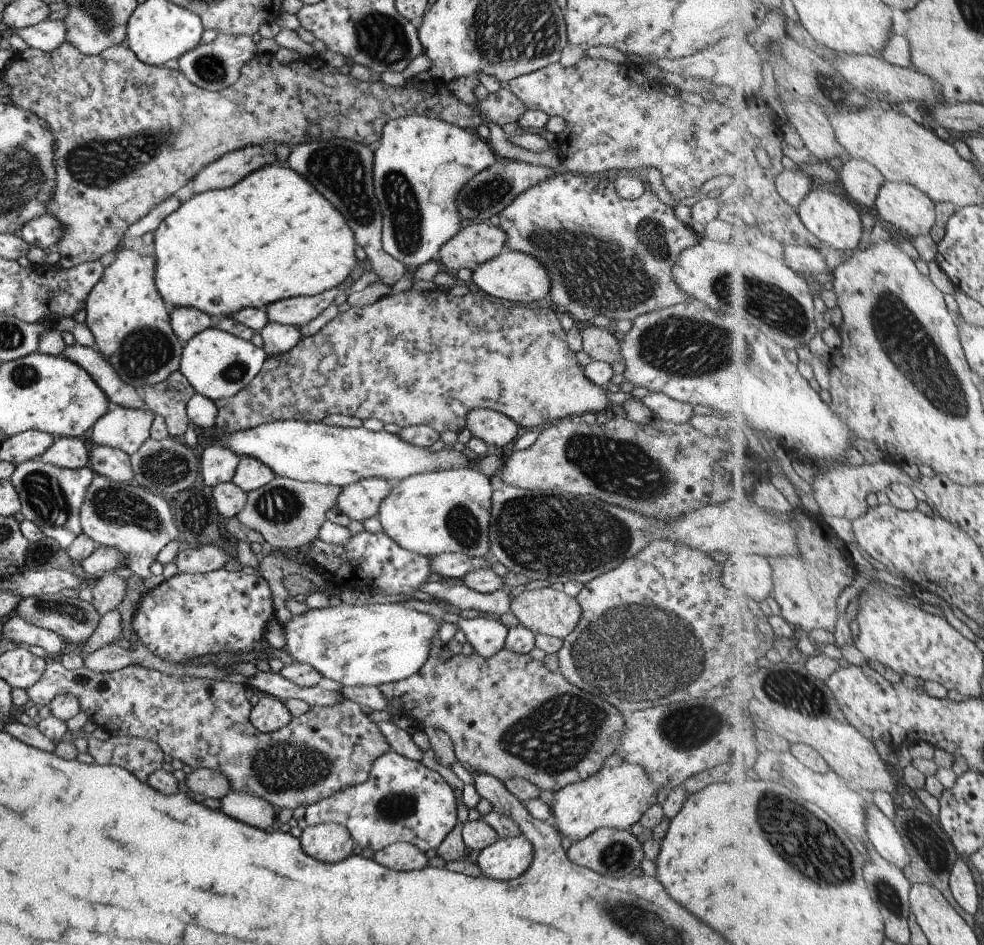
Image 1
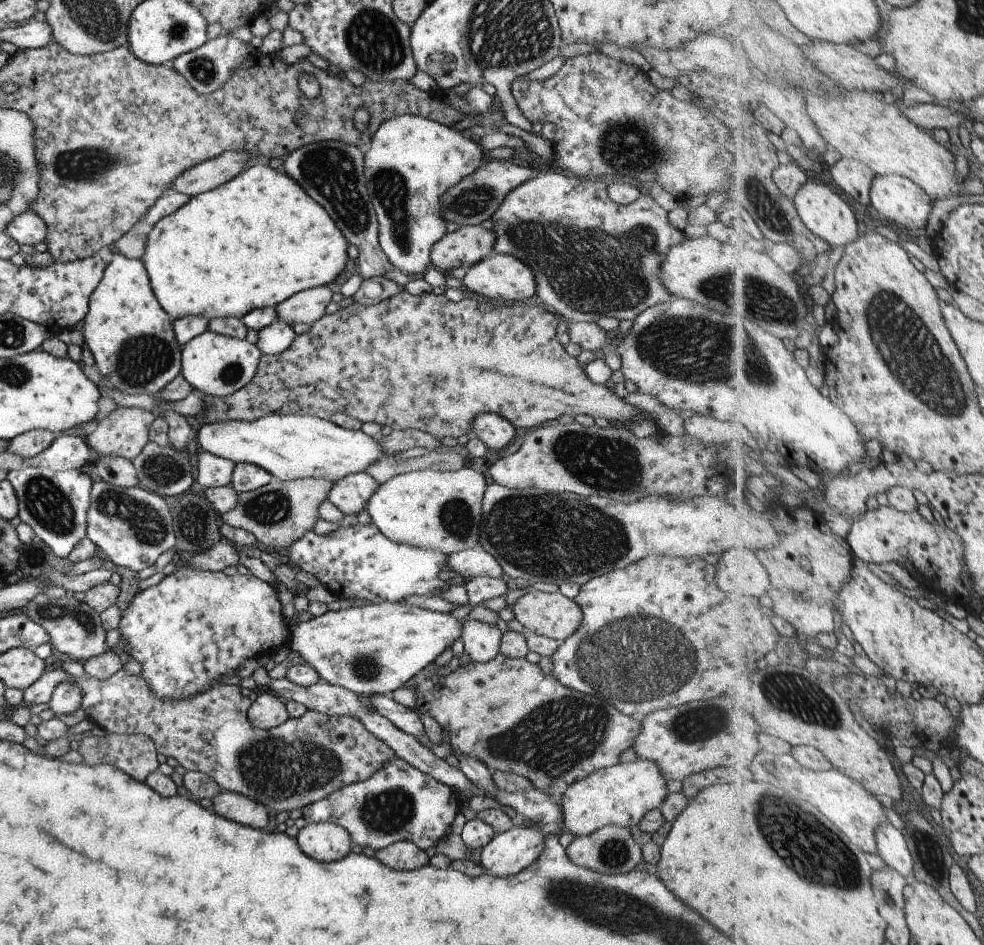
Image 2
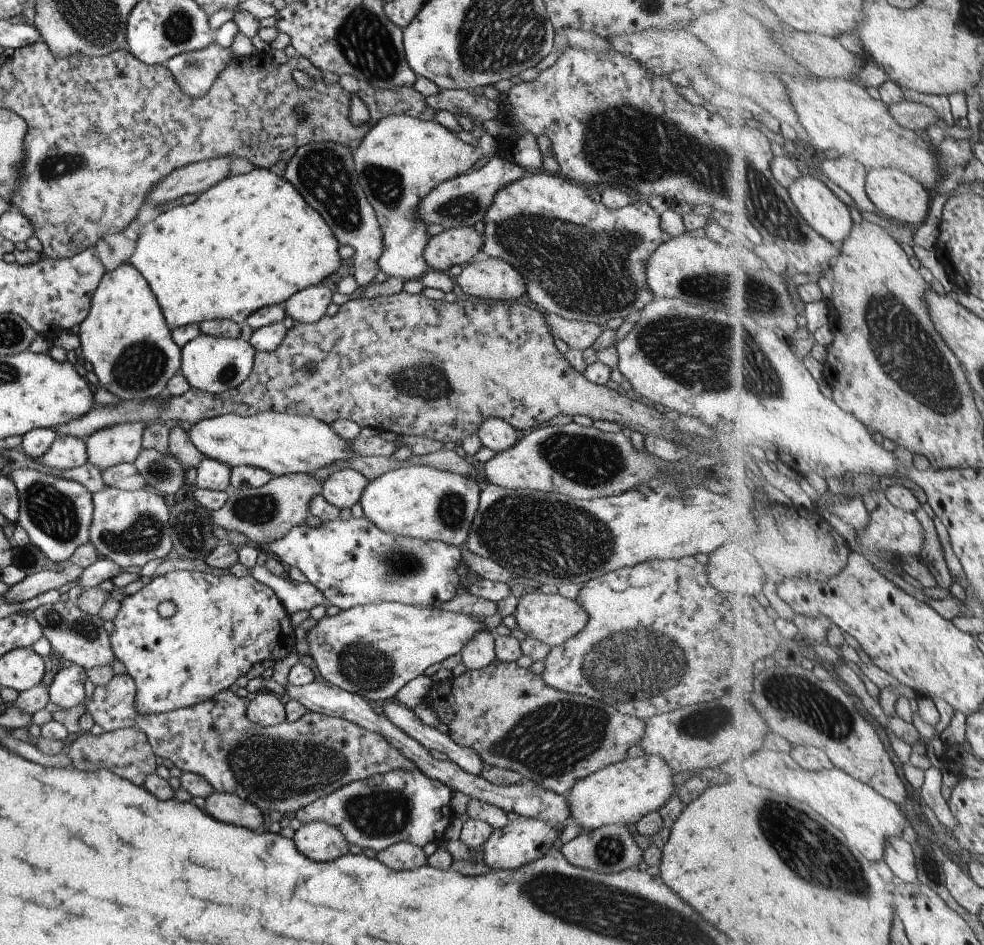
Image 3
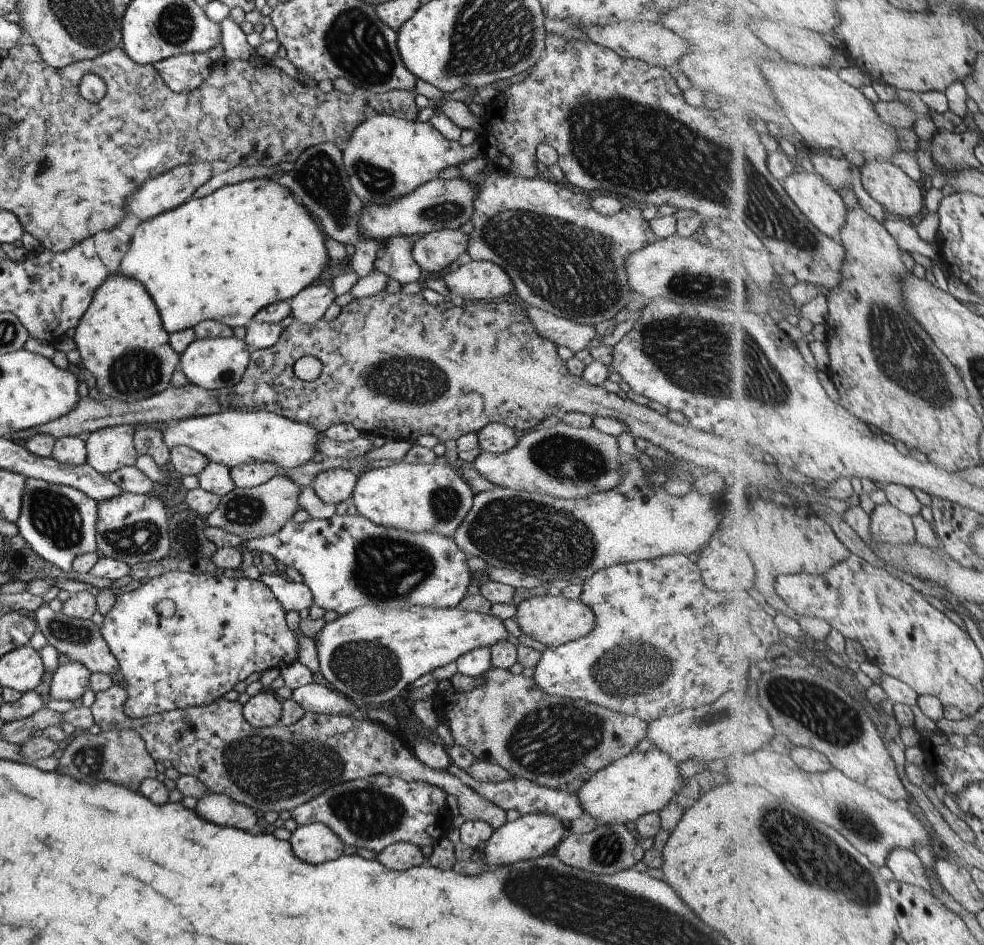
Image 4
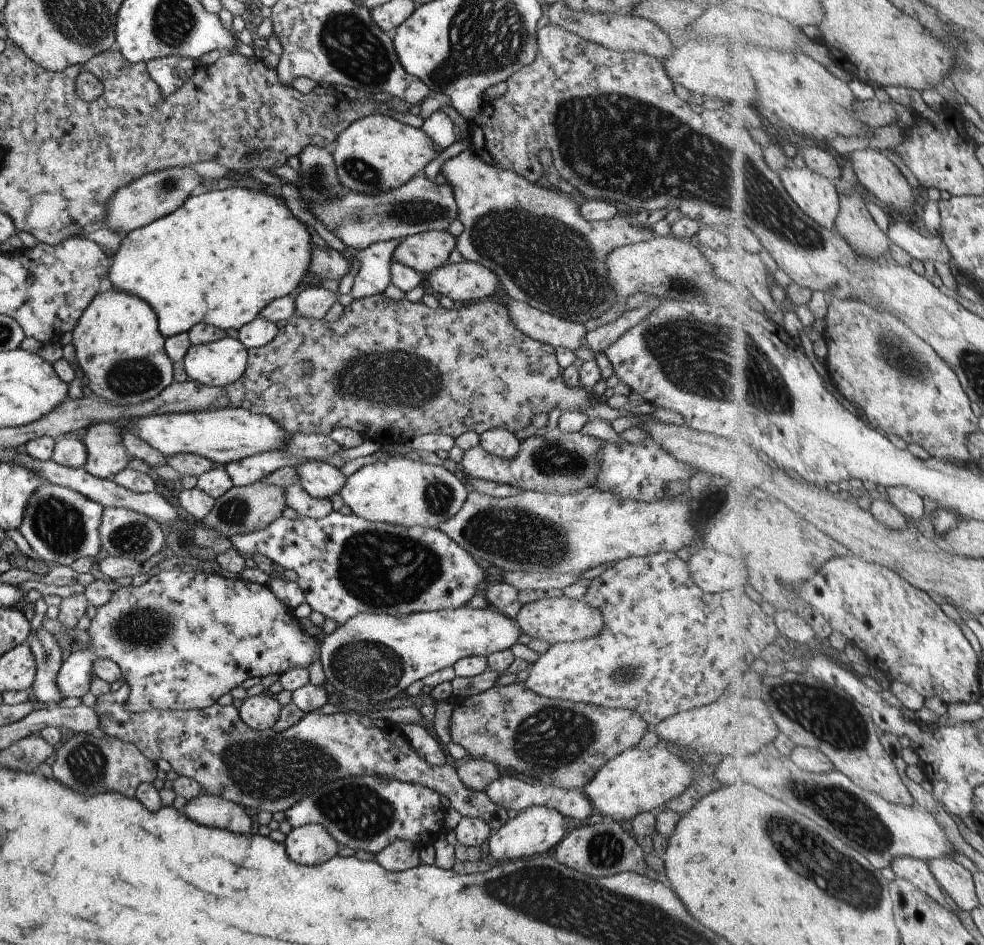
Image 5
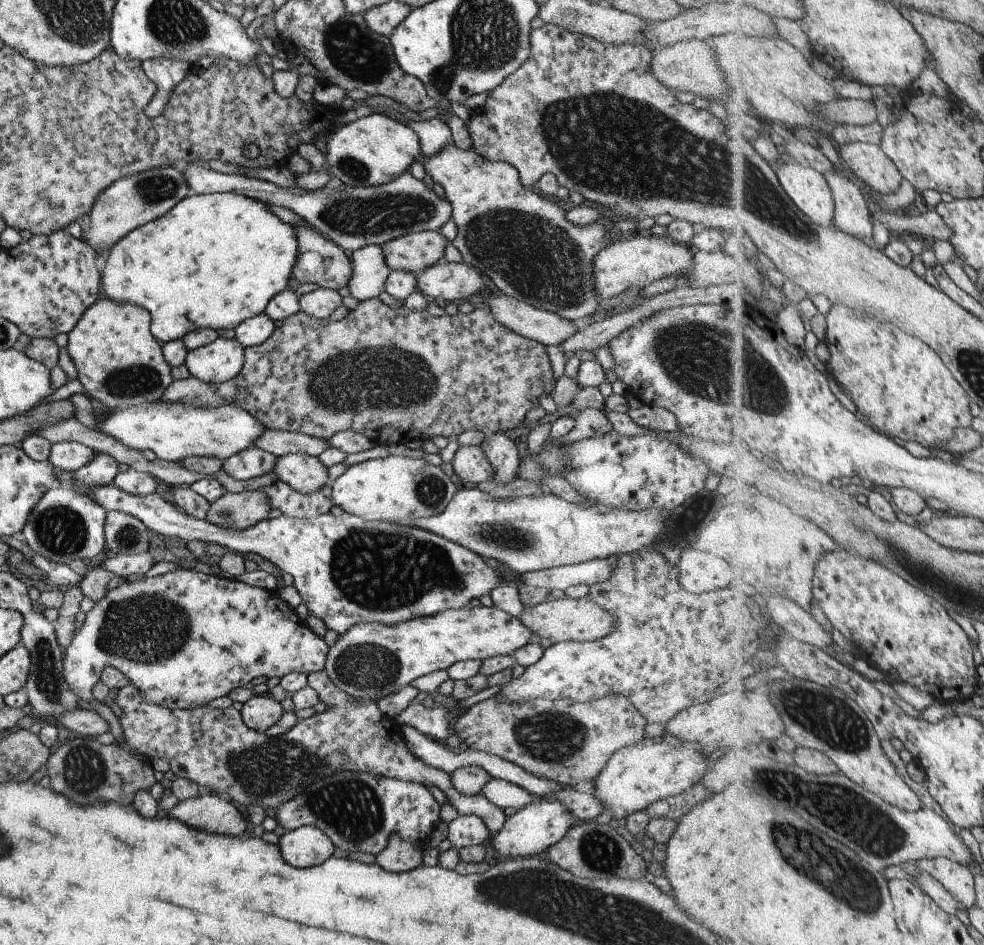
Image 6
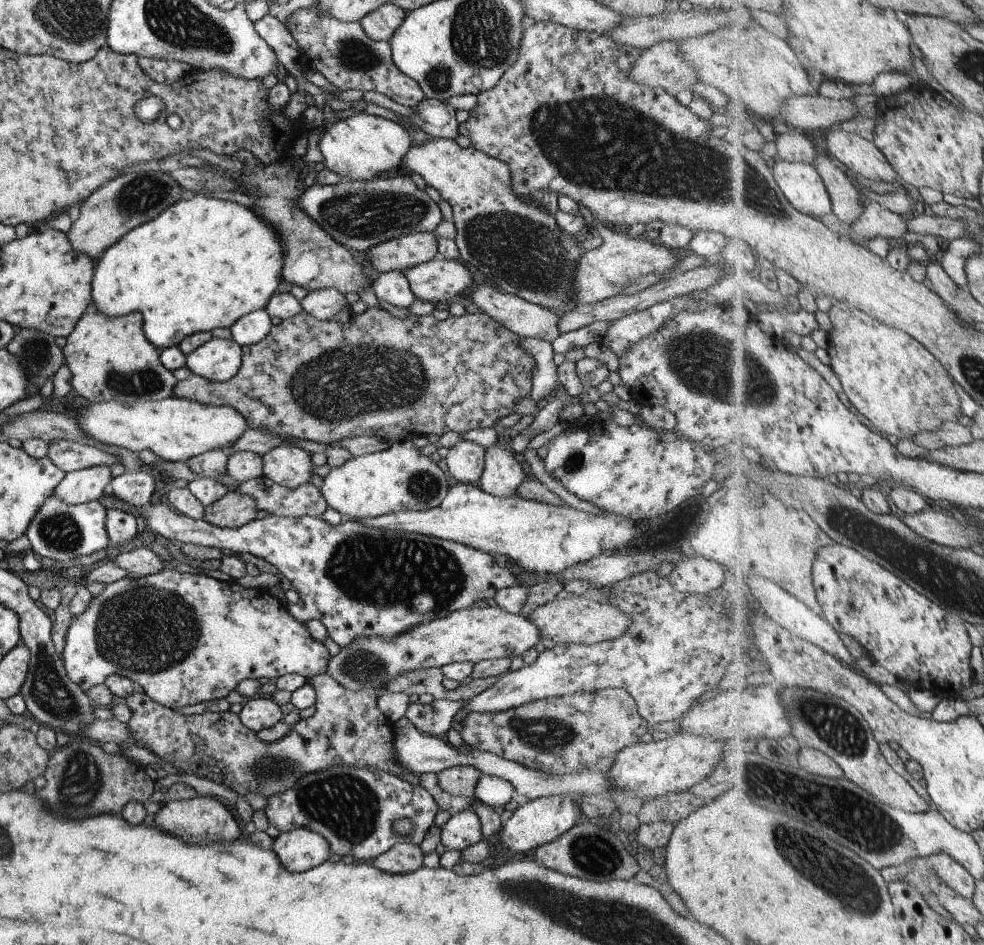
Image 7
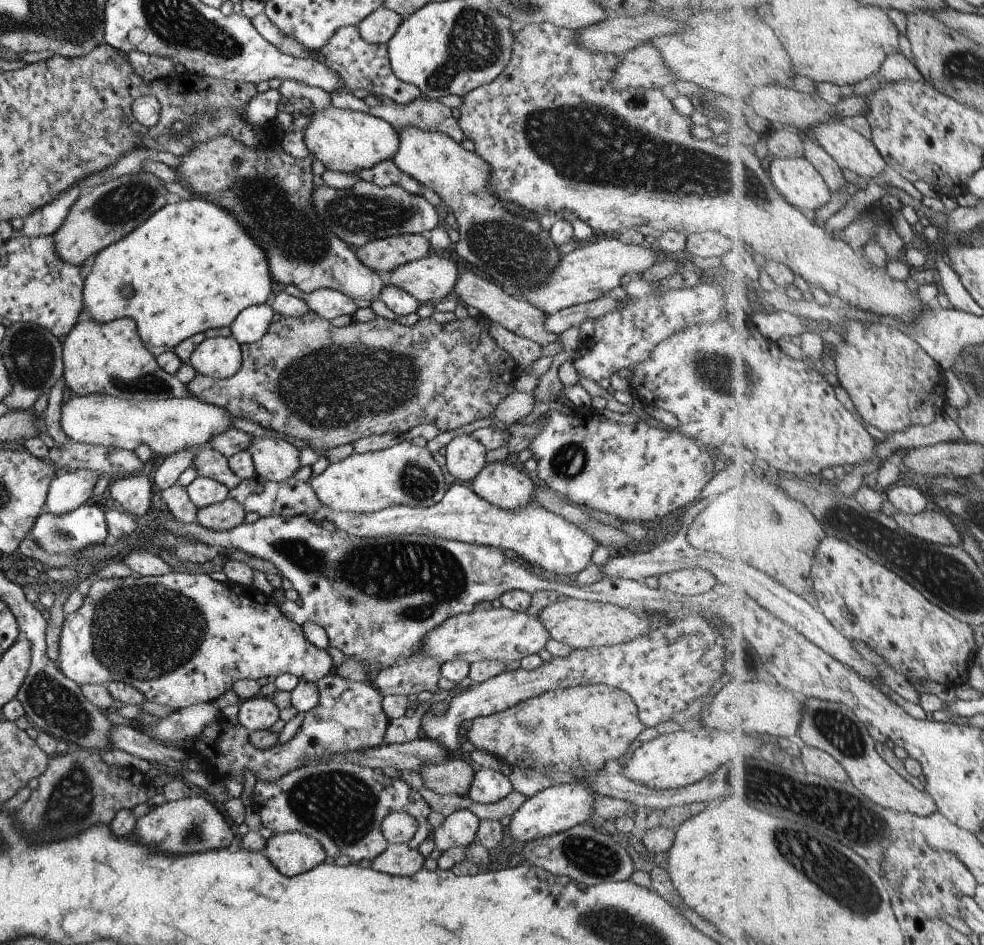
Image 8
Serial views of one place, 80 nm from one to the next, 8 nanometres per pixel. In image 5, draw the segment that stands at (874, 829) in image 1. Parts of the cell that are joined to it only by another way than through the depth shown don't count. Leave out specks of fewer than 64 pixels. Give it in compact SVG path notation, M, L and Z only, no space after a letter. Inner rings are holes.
M903 855L893 860L891 869L895 872L896 878L912 882L931 898L947 906L943 899L943 895L946 895L945 890L939 888L940 884L936 876L932 873L930 866L923 862L923 859Z

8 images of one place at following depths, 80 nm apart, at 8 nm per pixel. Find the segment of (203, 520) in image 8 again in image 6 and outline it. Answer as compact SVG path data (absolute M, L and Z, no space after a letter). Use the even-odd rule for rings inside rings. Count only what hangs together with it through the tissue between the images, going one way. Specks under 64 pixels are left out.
M225 491L208 506L204 519L218 527L242 531L267 519L270 509L271 505L265 491Z

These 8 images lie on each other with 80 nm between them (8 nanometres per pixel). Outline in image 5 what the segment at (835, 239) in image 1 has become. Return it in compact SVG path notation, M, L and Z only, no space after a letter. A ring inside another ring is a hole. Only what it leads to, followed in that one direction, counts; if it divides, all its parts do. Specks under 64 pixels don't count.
M790 165L779 176L793 200L815 222L830 231L835 230L840 216L840 195L833 180L809 166L801 169Z

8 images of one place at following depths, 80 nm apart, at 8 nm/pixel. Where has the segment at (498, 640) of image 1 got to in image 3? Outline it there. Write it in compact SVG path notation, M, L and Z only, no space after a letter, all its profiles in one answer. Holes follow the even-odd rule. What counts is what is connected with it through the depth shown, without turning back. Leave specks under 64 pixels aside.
M481 629L461 647L460 662L465 669L480 669L487 666L494 658L494 633Z

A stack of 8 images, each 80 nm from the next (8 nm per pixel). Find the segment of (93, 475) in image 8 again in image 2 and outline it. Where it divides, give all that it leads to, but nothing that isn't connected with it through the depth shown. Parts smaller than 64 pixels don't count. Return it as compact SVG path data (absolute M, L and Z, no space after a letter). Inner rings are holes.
M117 407L107 416L101 418L95 425L95 430L88 434L84 440L91 448L94 455L107 455L112 457L123 457L133 460L141 452L143 446L148 441L147 428L154 419L154 414L145 409L137 407Z

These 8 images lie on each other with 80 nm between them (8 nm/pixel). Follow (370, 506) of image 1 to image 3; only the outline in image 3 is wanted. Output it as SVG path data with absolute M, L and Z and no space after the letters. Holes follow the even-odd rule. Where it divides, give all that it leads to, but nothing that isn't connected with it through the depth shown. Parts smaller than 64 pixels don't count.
M342 469L331 473L322 482L321 496L331 506L341 510L357 504L368 480L353 469Z

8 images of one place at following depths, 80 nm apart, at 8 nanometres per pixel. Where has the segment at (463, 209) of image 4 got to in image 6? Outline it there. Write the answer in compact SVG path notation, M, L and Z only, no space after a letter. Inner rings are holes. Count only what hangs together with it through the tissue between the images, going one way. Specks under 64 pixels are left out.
M187 164L186 170L183 170L188 188L197 194L201 193L226 193L234 192L235 194L242 194L243 196L252 198L253 200L261 201L262 203L275 204L283 206L286 209L293 211L304 219L312 228L315 228L325 239L333 242L339 246L348 255L355 250L365 248L371 245L383 245L392 239L398 237L417 233L421 231L439 231L448 220L450 220L451 206L445 198L438 198L435 192L426 189L425 184L421 180L416 180L411 176L409 171L397 175L395 180L385 182L378 186L361 186L351 187L341 185L339 188L323 187L317 190L301 190L297 187L279 187L274 183L256 179L254 177L247 177L246 175L225 175L215 171L205 170L195 164Z

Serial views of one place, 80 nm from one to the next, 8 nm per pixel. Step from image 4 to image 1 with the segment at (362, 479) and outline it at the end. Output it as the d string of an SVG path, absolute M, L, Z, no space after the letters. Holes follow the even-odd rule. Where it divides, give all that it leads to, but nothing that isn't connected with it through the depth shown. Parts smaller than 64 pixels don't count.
M458 467L421 473L392 484L390 493L378 506L376 517L384 533L405 550L426 557L461 553L489 558L492 492L489 479L475 469Z

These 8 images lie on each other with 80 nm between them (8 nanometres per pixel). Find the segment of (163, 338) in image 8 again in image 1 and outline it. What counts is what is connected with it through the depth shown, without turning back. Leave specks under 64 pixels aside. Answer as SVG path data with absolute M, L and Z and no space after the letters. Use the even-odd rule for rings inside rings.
M274 164L258 168L255 172L244 176L239 182L230 187L194 194L159 222L151 244L156 258L154 283L157 292L164 300L165 306L192 306L214 317L215 320L225 316L229 317L231 313L242 308L255 307L261 309L265 305L287 297L320 295L326 290L341 284L347 278L347 274L355 268L357 262L357 258L353 255L353 250L357 245L356 238L345 217L322 194L319 194L318 190L312 184L309 184L303 175L297 174L297 171L287 166L278 167Z

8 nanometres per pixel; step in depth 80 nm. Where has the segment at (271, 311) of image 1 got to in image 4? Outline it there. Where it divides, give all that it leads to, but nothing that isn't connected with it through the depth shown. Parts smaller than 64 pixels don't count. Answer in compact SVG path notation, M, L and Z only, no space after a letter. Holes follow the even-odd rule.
M310 284L289 300L293 320L312 323L321 319L325 310L334 302L333 291L325 284Z

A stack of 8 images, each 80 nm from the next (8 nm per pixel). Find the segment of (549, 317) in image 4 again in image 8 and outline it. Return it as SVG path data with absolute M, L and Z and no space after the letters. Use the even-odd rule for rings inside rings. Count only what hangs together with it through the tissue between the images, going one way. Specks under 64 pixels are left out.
M464 269L458 272L458 279L455 281L452 293L461 302L465 302L467 306L476 308L485 320L495 322L495 324L503 326L505 330L509 330L509 332L513 332L517 336L529 338L529 340L537 342L541 346L545 346L545 344L550 343L557 337L556 334L550 333L545 328L545 321L549 315L545 314L541 309L536 309L535 305L530 305L530 302L523 297L509 294L499 285L488 282Z

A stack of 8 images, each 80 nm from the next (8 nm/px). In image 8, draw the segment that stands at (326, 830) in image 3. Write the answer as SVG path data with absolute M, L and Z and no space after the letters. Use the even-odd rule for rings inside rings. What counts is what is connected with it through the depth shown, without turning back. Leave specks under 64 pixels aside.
M300 832L272 835L262 852L285 876L297 876L323 862L326 856L316 838Z

